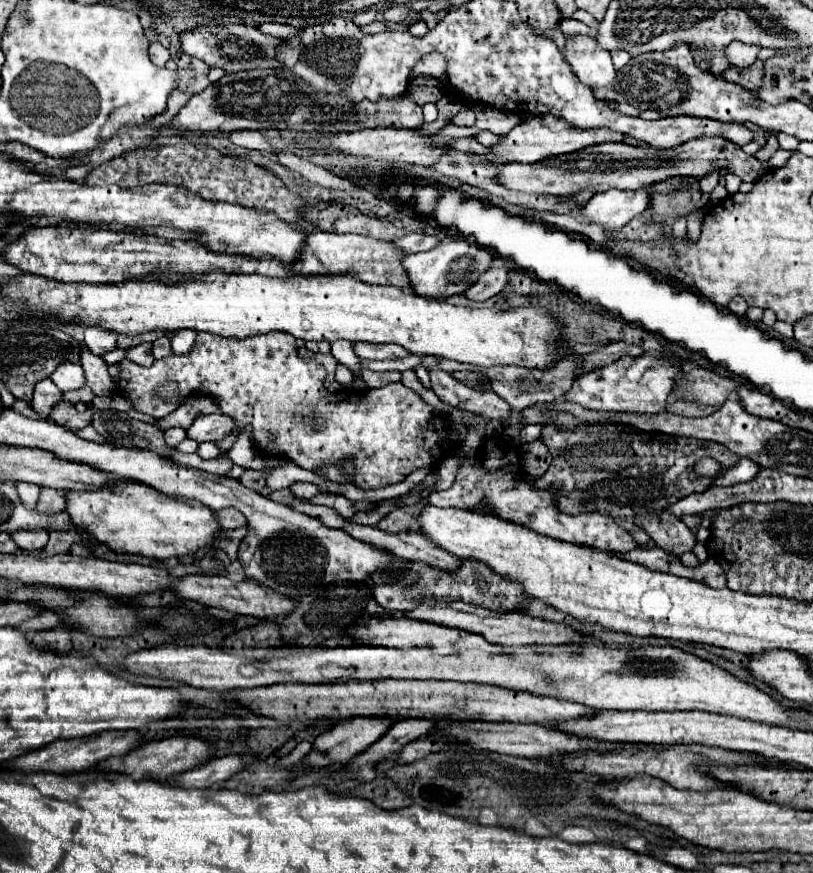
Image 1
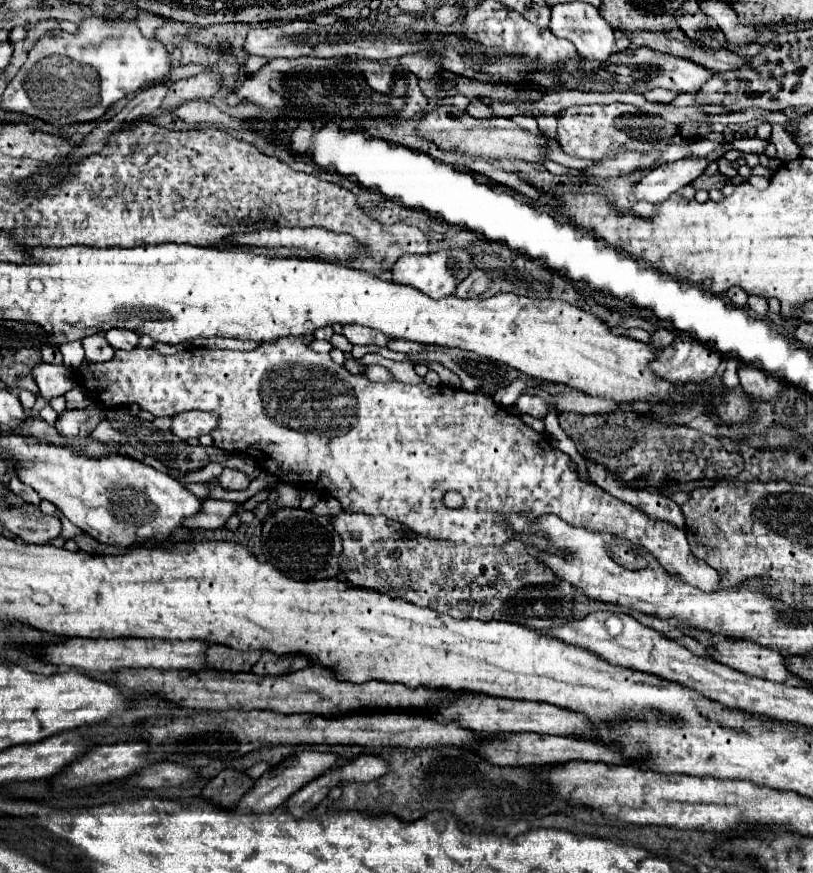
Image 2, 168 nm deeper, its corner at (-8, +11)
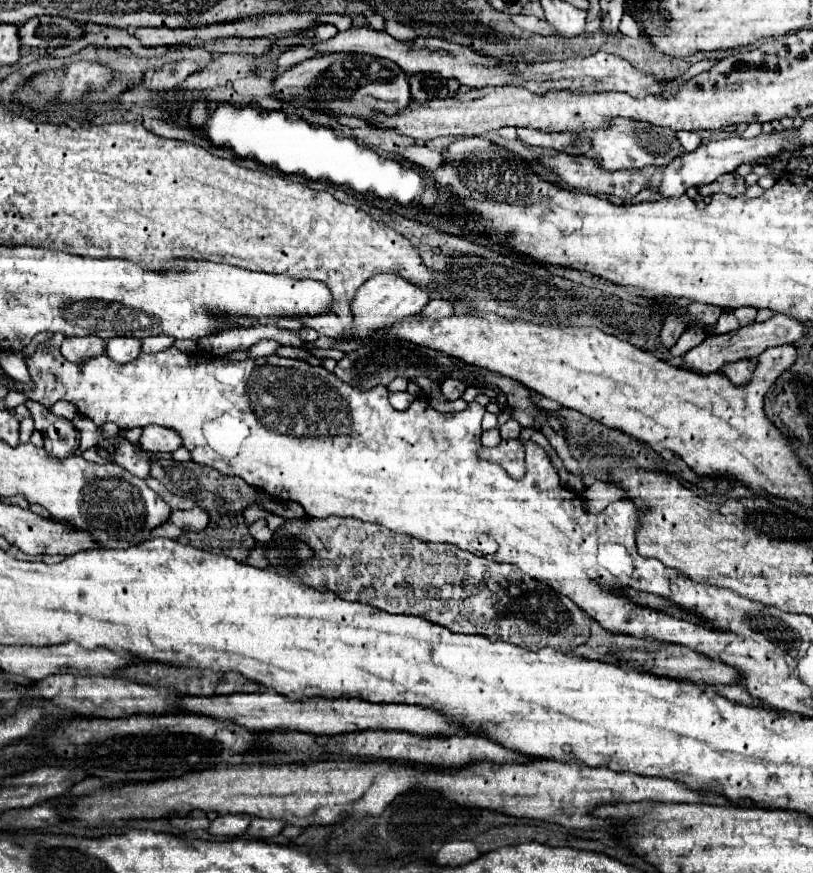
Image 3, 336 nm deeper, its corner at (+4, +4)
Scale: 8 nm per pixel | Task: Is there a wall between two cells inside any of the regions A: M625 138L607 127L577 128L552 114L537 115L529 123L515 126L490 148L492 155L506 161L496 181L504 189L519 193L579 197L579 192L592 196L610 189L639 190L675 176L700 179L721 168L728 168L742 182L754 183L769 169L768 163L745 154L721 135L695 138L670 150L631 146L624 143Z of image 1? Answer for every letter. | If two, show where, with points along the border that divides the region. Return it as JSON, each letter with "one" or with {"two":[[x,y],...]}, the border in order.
{"A":{"two":[[623,143],[596,143],[569,154],[562,153],[539,161],[510,161],[506,163]]}}

